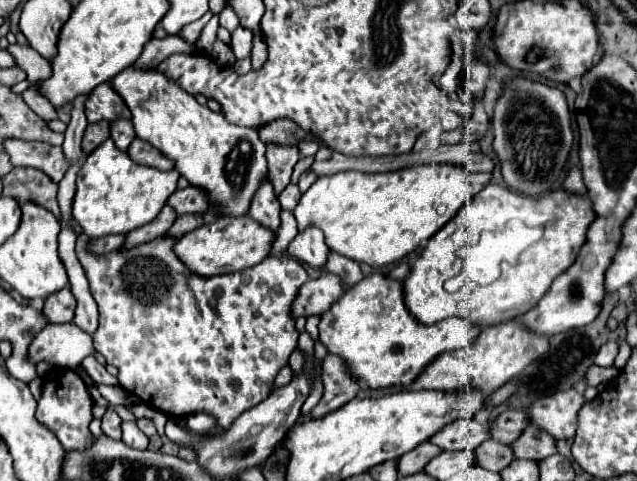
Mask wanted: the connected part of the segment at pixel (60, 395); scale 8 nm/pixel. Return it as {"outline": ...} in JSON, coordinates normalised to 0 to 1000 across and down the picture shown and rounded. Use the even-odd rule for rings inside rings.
{"outline":[[[85,763],[75,780],[69,780],[66,825],[60,830],[57,871],[91,909],[91,917],[97,921],[97,929],[104,938],[132,938],[148,925],[151,909],[138,892],[141,875],[148,871],[144,867],[144,830],[141,830],[132,788],[113,767]]]}

